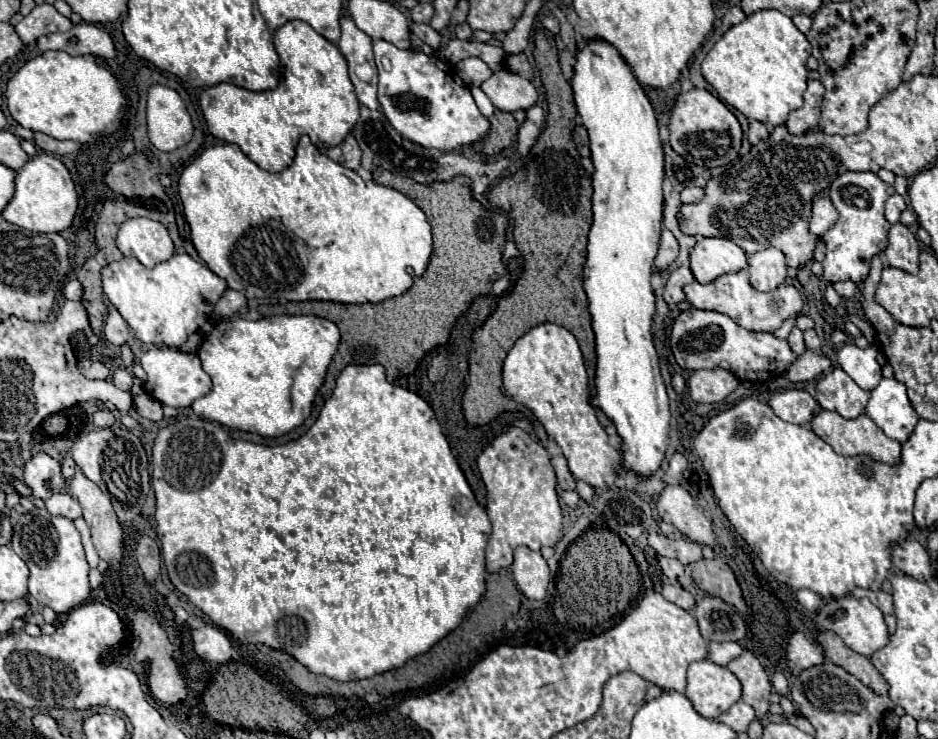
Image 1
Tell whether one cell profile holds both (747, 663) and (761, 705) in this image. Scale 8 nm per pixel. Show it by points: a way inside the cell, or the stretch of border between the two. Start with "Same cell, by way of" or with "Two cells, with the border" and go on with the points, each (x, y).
Same cell, by way of (751, 686)

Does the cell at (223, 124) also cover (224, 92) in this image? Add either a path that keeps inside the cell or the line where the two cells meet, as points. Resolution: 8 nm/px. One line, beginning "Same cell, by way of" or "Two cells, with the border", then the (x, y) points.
Same cell, by way of (221, 108)

